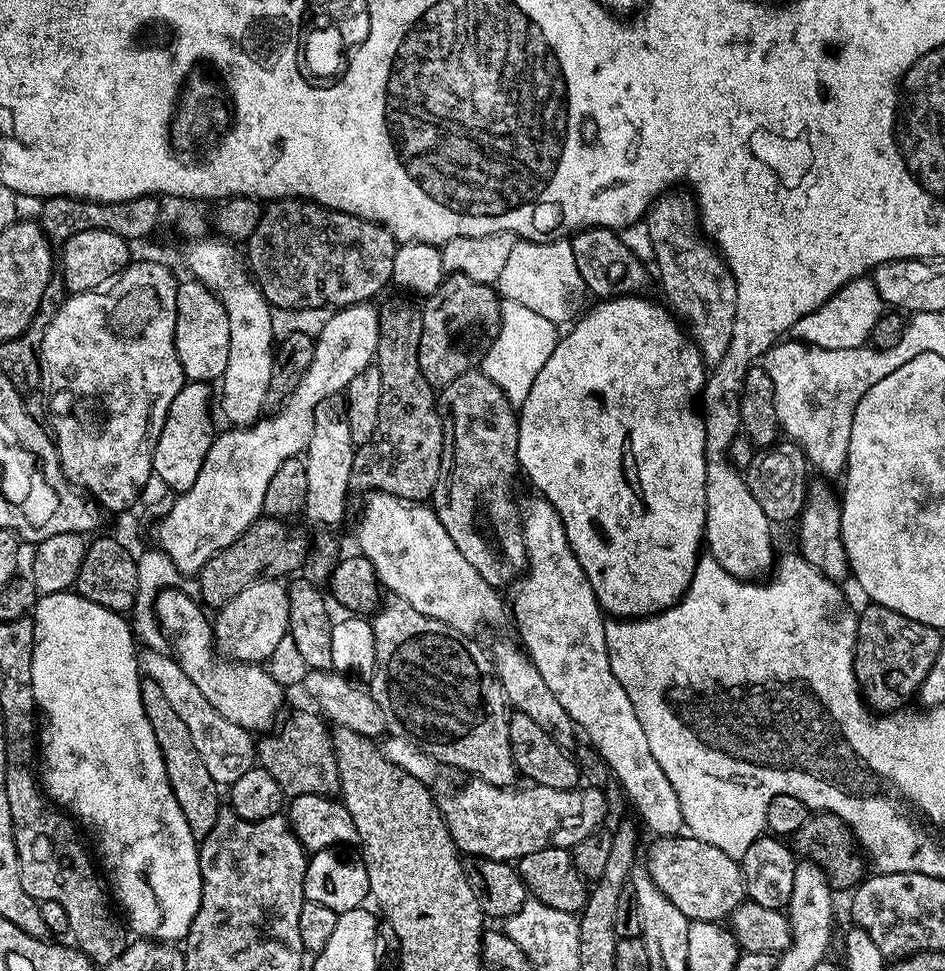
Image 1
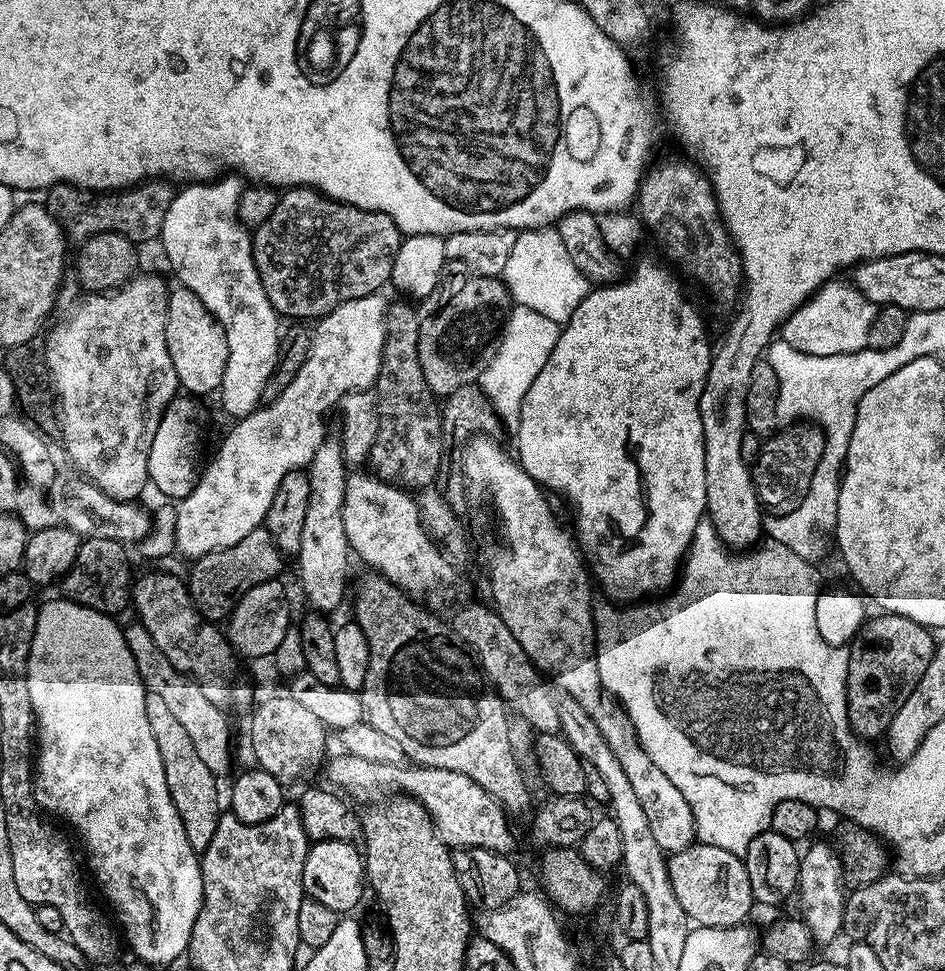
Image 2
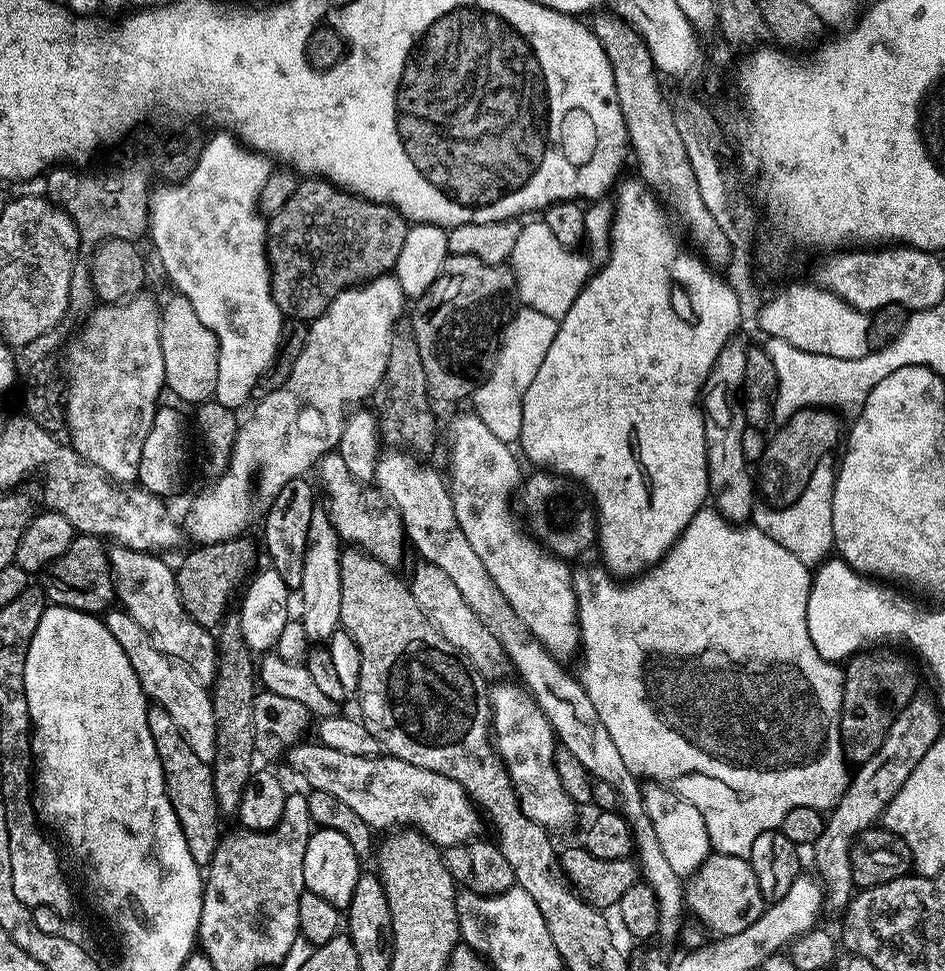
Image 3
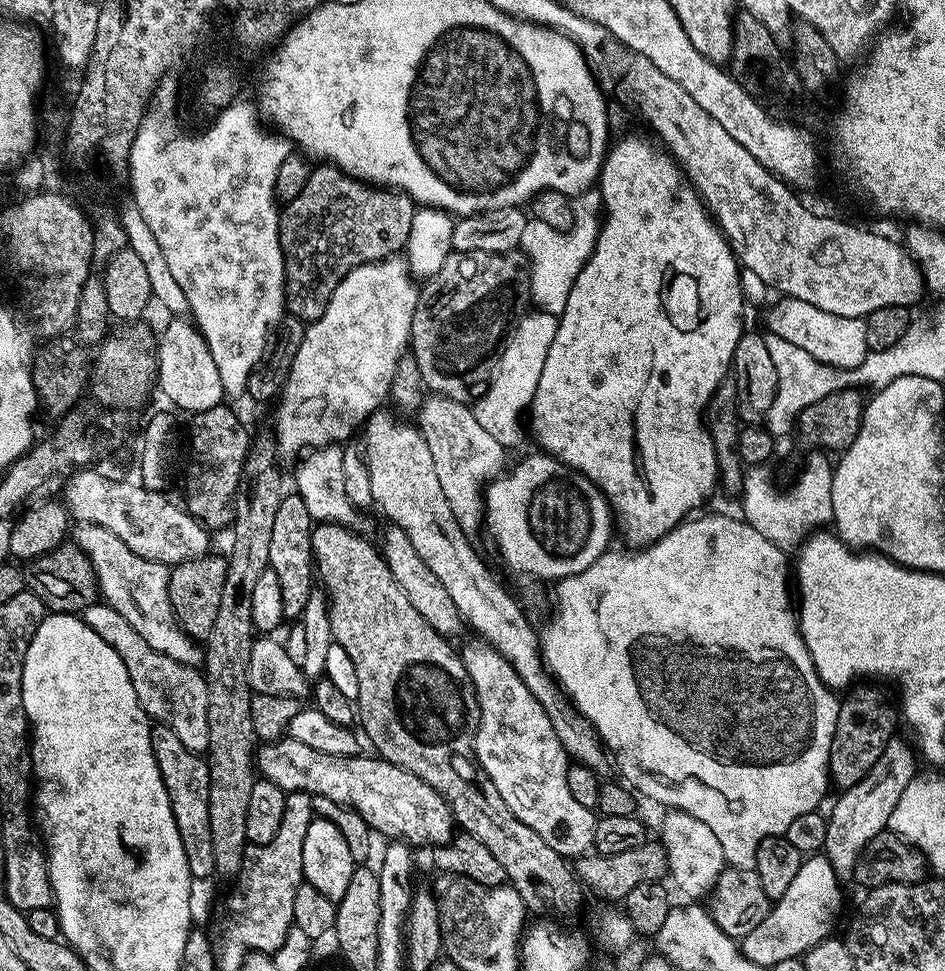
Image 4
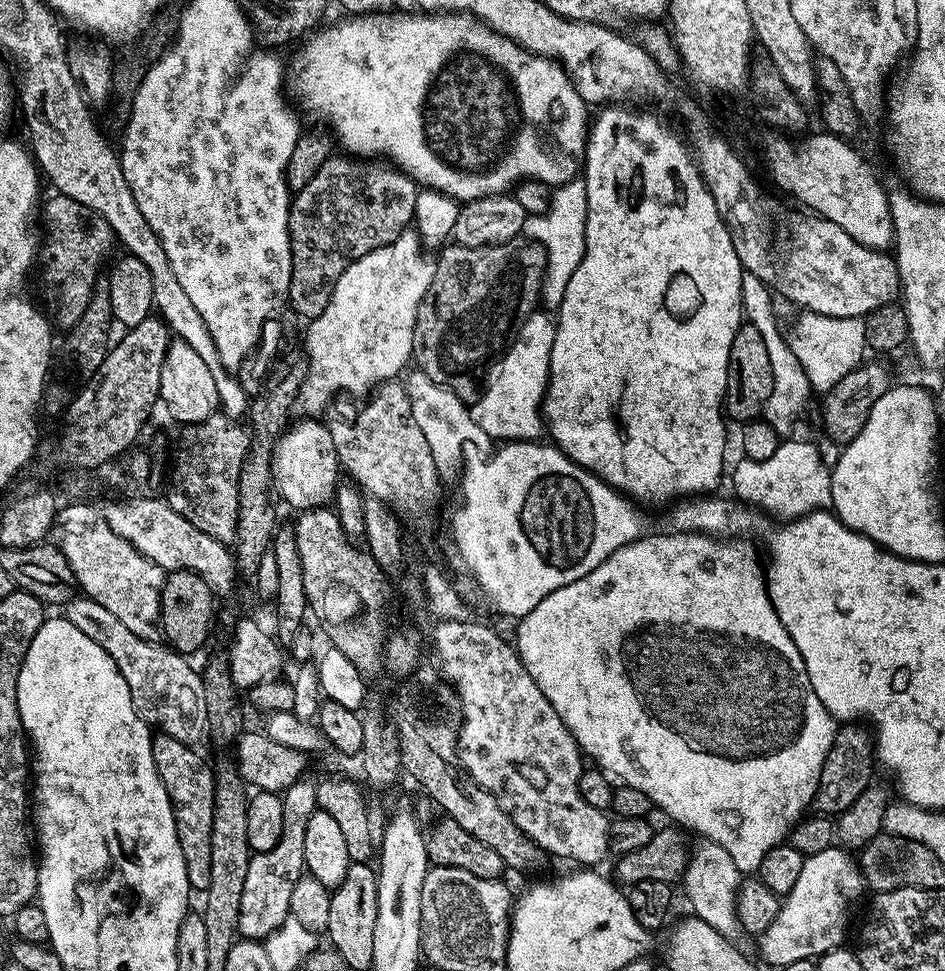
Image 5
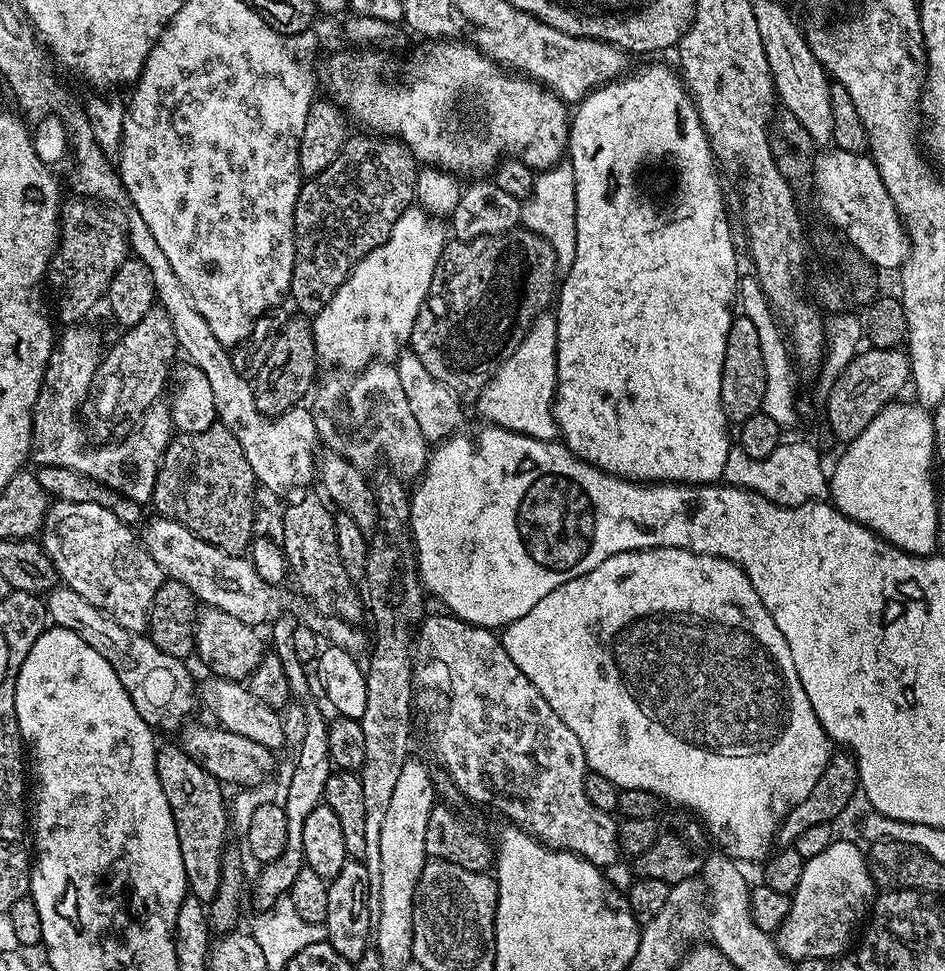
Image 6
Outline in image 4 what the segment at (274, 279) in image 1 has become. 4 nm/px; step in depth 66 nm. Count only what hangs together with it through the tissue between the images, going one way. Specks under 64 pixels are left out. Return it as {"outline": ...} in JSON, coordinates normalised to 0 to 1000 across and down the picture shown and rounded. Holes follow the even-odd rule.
{"outline":[[[343,167],[331,172],[328,183],[324,183],[324,193],[317,197],[315,204],[311,204],[307,209],[299,211],[296,220],[296,252],[301,263],[301,315],[304,324],[313,325],[323,332],[341,327],[341,323],[345,319],[358,290],[362,290],[362,286],[366,286],[366,282],[370,282],[376,276],[384,272],[394,272],[397,268],[408,268],[412,264],[426,261],[431,253],[431,246],[434,245],[434,233],[437,232],[441,213],[440,207],[436,206],[428,198],[378,185],[376,181],[368,180],[368,178],[356,172],[354,169]]]}

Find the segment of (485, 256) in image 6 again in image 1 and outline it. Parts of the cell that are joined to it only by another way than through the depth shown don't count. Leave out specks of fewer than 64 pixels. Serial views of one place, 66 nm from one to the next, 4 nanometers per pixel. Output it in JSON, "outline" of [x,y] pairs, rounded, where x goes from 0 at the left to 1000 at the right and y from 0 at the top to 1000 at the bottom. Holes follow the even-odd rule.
{"outline":[[[474,282],[448,311],[450,313],[447,313],[447,348],[442,352],[442,377],[447,377],[451,393],[455,393],[458,401],[465,402],[480,393],[480,389],[501,382],[519,360],[523,348],[527,348],[531,309],[522,294],[502,290],[502,286]]]}

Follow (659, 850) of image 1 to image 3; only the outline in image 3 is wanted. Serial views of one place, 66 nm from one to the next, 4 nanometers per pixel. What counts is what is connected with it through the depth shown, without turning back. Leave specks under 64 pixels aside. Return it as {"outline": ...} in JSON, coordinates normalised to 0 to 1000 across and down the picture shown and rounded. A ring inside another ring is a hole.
{"outline":[[[750,881],[744,892],[727,907],[726,935],[733,939],[751,959],[758,960],[759,965],[775,964],[784,961],[803,945],[811,936],[811,929],[806,925],[806,917],[802,917],[802,904],[798,904],[798,896],[790,885],[785,882]]]}

